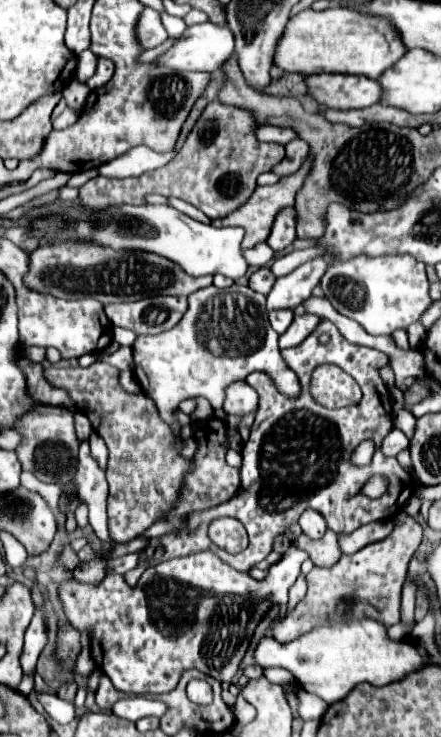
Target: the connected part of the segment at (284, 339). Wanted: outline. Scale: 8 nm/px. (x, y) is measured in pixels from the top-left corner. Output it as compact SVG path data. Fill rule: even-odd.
M304 313L304 315L294 315L294 321L292 325L288 327L286 333L280 335L280 349L288 349L288 347L296 347L298 343L302 343L320 323L322 319L318 315L310 315L310 313Z

